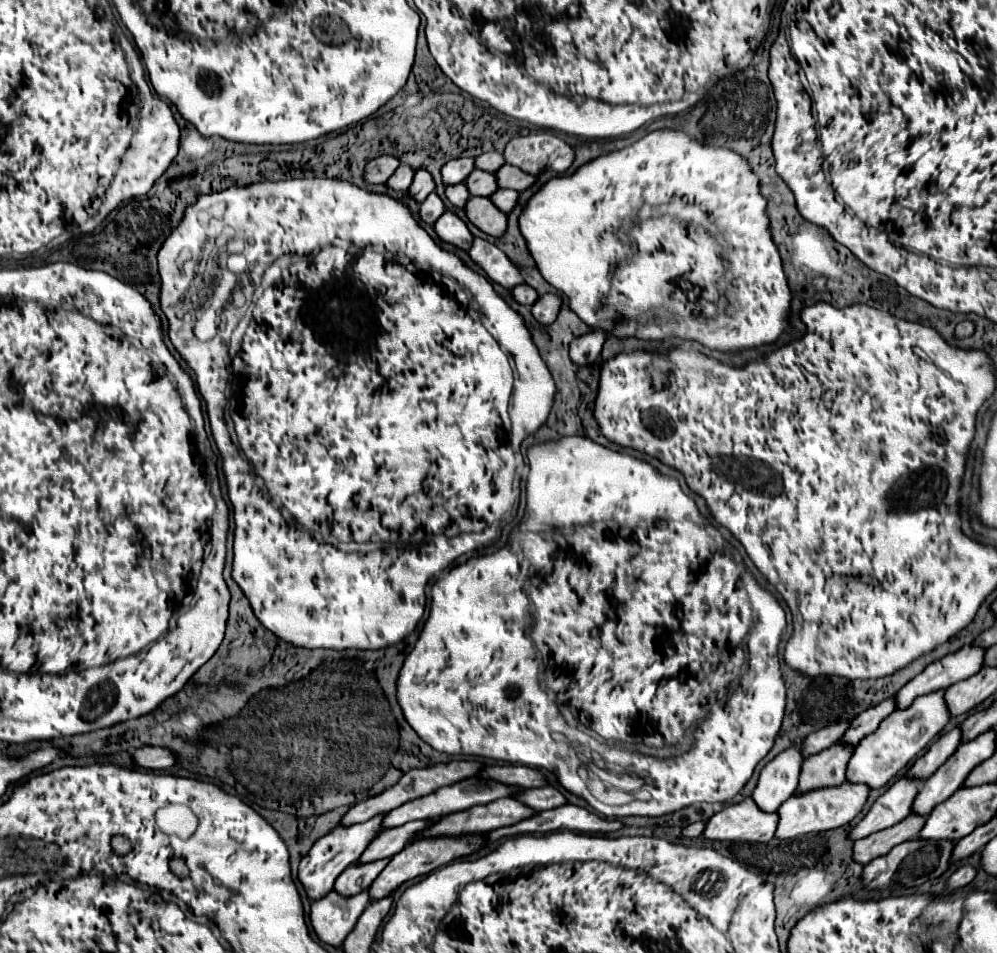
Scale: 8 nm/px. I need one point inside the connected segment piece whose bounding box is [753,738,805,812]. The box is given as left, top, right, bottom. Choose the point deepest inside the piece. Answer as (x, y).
(779, 779)

